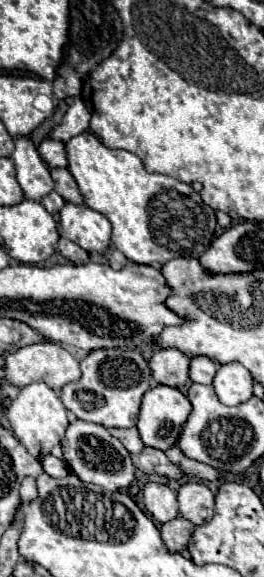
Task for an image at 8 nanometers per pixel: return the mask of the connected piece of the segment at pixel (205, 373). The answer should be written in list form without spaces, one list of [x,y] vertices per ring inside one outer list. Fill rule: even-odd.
[[[193,356],[191,358],[191,368],[189,368],[189,376],[193,382],[199,384],[211,384],[211,380],[215,378],[215,372],[221,364],[211,360],[209,356]]]

